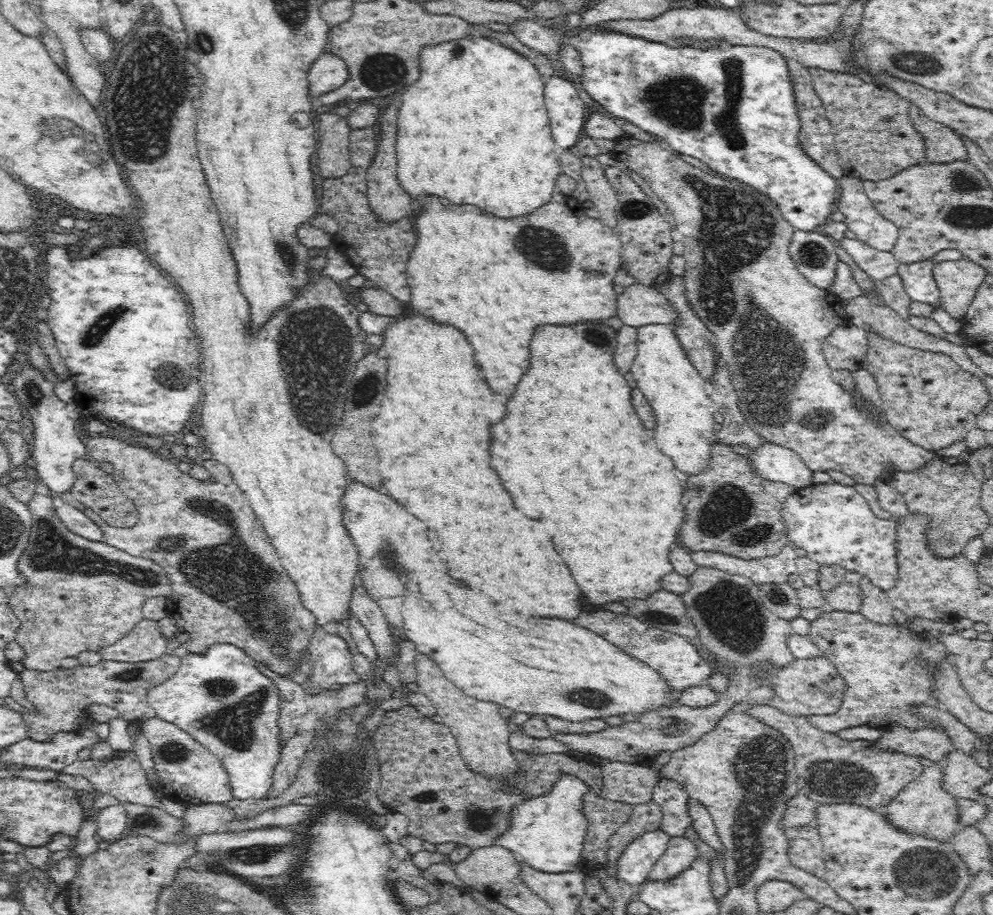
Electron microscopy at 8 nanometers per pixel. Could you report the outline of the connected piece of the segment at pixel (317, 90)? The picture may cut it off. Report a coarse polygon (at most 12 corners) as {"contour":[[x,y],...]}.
{"contour":[[334,52],[308,70],[310,94],[320,96],[348,80],[347,64]]}

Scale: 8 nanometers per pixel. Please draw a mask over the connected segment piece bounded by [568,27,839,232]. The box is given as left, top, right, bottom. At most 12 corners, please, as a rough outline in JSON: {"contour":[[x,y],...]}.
{"contour":[[584,29],[610,116],[820,231],[784,57]]}

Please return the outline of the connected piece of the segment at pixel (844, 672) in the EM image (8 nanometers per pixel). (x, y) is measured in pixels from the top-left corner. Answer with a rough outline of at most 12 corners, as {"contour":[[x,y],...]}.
{"contour":[[828,610],[809,640],[845,684],[824,732],[943,730],[948,621]]}

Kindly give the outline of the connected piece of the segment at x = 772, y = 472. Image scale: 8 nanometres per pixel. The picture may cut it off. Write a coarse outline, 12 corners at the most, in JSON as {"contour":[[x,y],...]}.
{"contour":[[764,443],[750,450],[760,477],[791,490],[812,485],[798,454]]}

